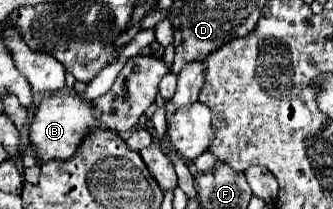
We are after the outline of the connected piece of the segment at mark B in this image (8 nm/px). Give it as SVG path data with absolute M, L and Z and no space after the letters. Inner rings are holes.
M49 93L41 99L41 103L35 107L31 125L29 125L29 141L33 145L37 165L45 165L49 161L59 159L71 159L77 151L81 139L89 133L91 125L99 125L99 121L91 113L91 103L81 101L75 93Z

